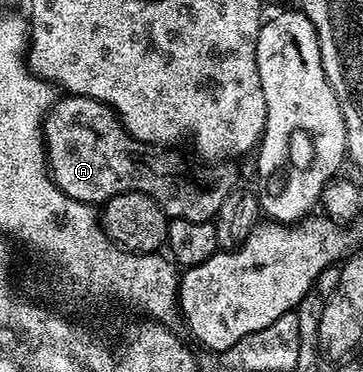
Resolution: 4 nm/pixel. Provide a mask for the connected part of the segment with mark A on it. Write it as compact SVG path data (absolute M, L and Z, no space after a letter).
M60 95L43 120L43 142L47 145L47 167L51 181L65 194L69 194L69 198L77 198L92 206L102 205L117 194L140 192L153 197L169 218L189 222L211 222L214 221L217 210L221 210L221 202L225 202L225 198L236 187L237 168L234 163L219 162L214 166L203 166L207 168L199 168L194 172L190 162L182 160L175 153L178 151L164 150L162 147L134 140L123 129L115 111L109 105L93 98Z

